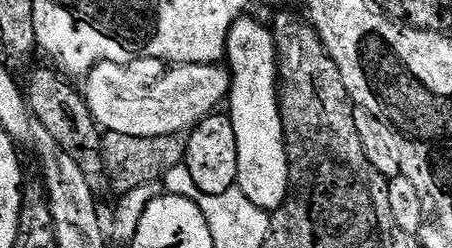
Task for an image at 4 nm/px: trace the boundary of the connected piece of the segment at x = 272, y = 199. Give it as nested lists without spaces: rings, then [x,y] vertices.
[[[243,16],[234,23],[226,36],[226,57],[230,71],[230,93],[228,95],[228,117],[236,132],[236,156],[238,157],[238,181],[236,186],[244,196],[258,208],[273,212],[286,202],[286,194],[290,191],[290,165],[286,155],[286,141],[282,131],[282,117],[278,107],[278,47],[274,44],[273,33],[266,30],[251,16]]]

